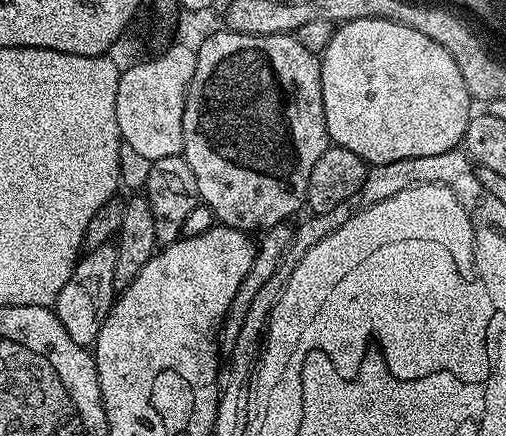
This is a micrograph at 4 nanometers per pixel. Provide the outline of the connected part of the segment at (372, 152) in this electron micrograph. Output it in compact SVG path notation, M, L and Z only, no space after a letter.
M381 17L370 19L354 19L343 22L333 32L330 43L320 57L320 74L322 75L322 103L326 111L326 127L333 146L354 151L369 166L381 165L382 163L394 163L394 159L418 159L418 155L442 155L446 151L457 148L463 142L466 135L468 120L474 116L474 99L468 94L466 83L462 79L462 71L450 59L450 55L434 39L426 39L422 31L414 31L414 27L406 27L397 21L387 21Z

